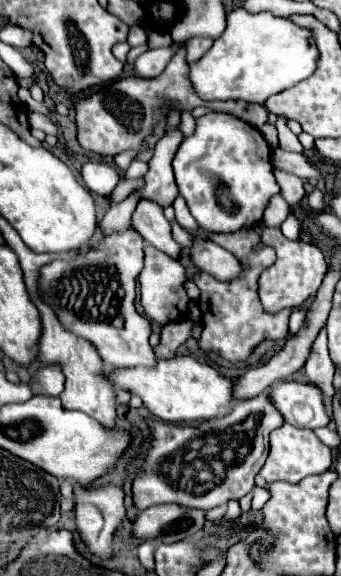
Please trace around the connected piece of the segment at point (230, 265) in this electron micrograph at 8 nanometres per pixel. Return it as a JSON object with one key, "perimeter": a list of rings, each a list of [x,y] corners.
{"perimeter":[[[192,236],[192,240],[194,244],[190,250],[190,260],[200,270],[212,274],[218,280],[232,280],[242,272],[240,262],[212,240],[202,240],[198,236]]]}

